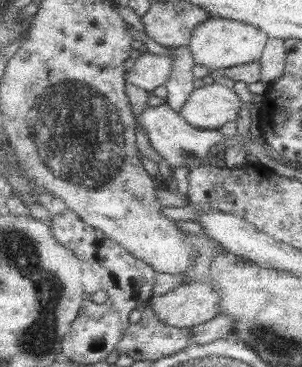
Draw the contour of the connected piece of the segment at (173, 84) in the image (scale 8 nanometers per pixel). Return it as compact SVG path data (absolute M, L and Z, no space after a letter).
M181 46L177 49L171 49L169 56L173 62L173 72L164 86L167 88L168 95L166 102L177 112L185 108L187 100L195 92L195 60L191 53L190 46Z

